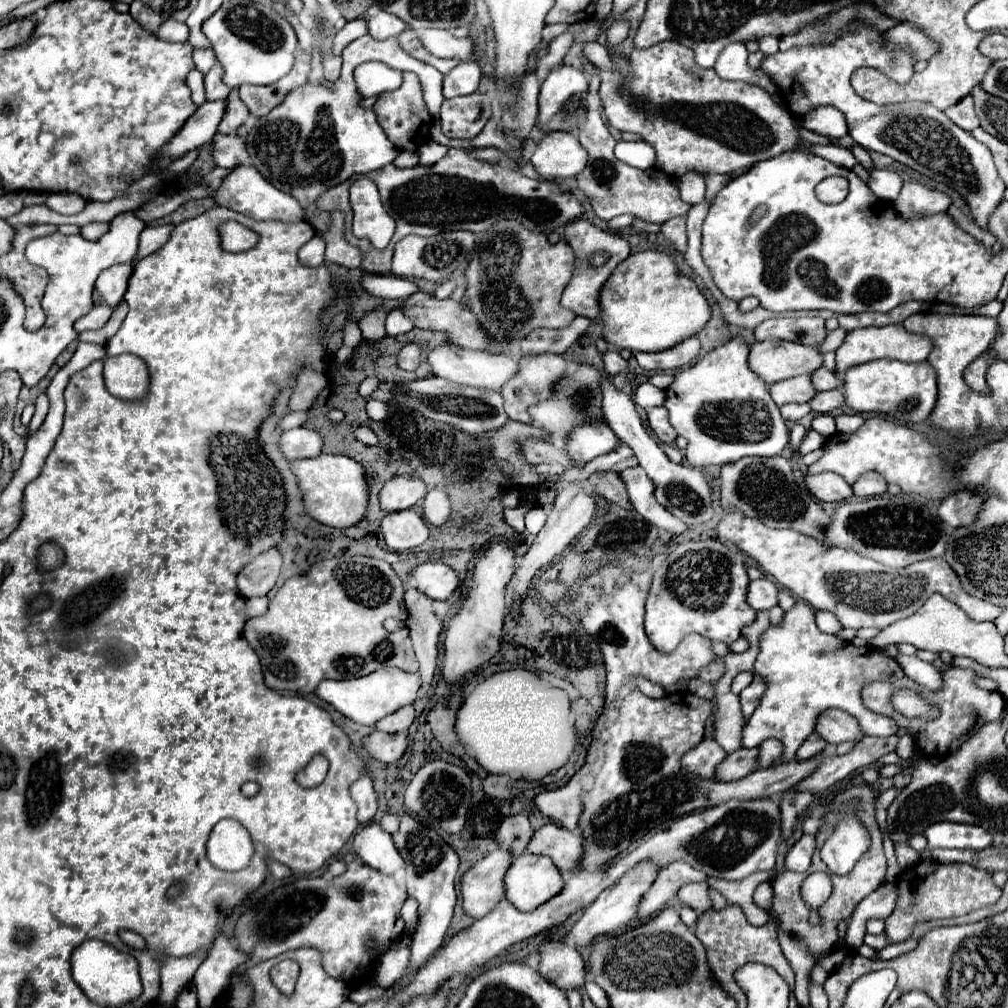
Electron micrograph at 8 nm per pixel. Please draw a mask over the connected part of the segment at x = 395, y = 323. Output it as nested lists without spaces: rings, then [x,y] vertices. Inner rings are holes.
[[[390,311],[385,321],[387,335],[398,335],[408,333],[412,329],[412,321],[404,317],[402,311]]]

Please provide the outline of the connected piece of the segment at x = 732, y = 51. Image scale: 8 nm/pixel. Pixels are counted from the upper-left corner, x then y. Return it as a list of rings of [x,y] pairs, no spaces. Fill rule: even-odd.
[[[744,43],[726,45],[714,63],[714,71],[722,79],[738,79],[738,81],[746,81],[746,83],[758,83],[758,85],[766,87],[768,93],[780,105],[784,105],[782,97],[778,95],[778,87],[774,85],[774,81],[770,81],[770,77],[766,77],[766,73],[762,73],[760,69],[750,69],[746,65],[746,59],[748,59],[748,51],[746,51]]]

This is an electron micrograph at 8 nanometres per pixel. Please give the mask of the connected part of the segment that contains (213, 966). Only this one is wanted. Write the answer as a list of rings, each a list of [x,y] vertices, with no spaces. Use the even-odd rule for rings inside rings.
[[[218,933],[206,961],[198,967],[192,979],[198,993],[198,1005],[200,1007],[214,1005],[218,997],[224,993],[230,973],[244,961],[246,955],[240,953],[224,933]]]

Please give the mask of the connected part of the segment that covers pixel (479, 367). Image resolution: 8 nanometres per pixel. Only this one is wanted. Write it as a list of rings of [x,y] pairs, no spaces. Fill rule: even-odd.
[[[440,345],[428,351],[426,363],[430,365],[432,373],[444,379],[450,379],[460,385],[470,385],[478,389],[494,389],[498,391],[518,369],[518,365],[504,355],[490,355],[486,351],[472,351],[472,349],[462,349],[462,347],[452,347],[452,345]]]

